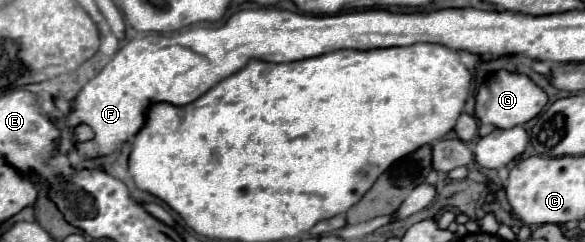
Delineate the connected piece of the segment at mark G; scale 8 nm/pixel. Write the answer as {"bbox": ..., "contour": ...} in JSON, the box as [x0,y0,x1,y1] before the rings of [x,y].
{"bbox":[475,70,547,128],"contour":[[[499,70],[489,78],[489,82],[485,82],[479,88],[475,116],[483,124],[493,124],[495,128],[513,128],[533,120],[543,110],[545,104],[547,94],[537,84],[533,84],[525,74],[509,74],[505,70]]]}

